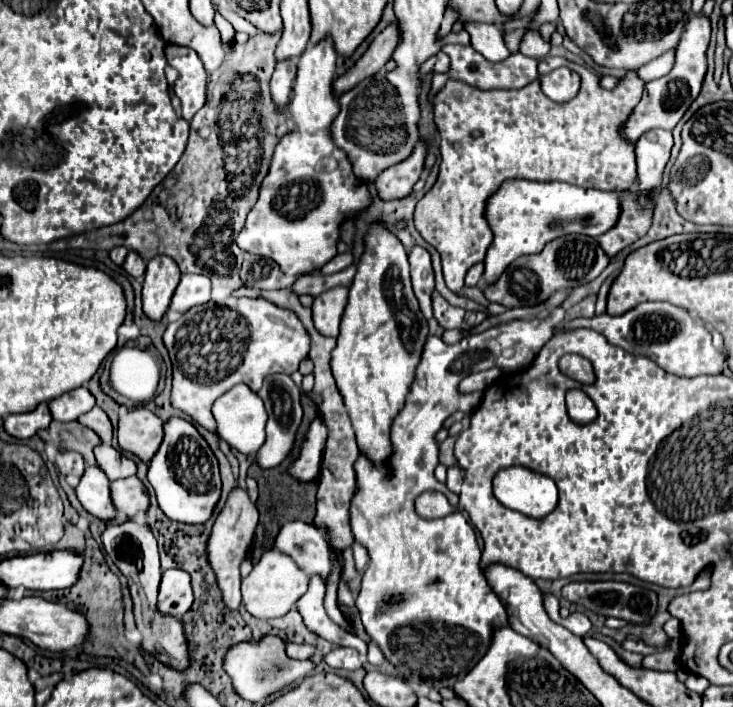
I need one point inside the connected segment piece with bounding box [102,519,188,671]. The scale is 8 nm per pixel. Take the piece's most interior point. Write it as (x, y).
(132, 547)

